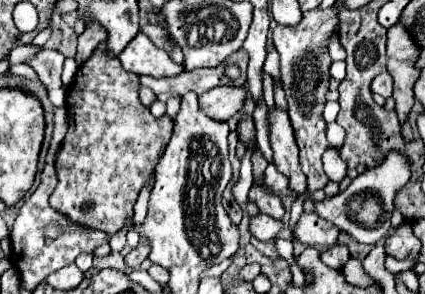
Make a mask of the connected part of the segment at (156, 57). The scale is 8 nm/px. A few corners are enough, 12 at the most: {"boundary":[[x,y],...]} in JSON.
{"boundary":[[138,33],[120,53],[136,75],[174,77],[182,65]]}

